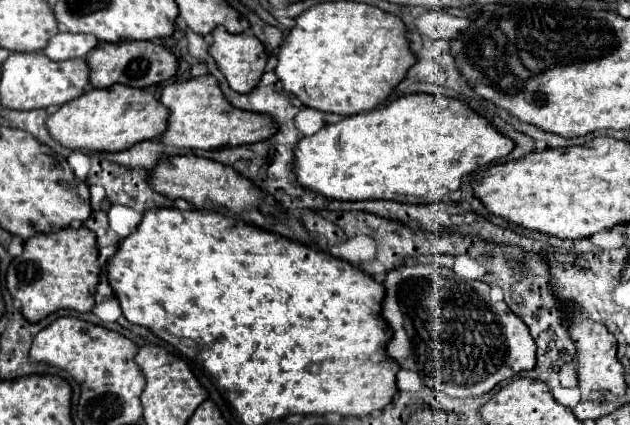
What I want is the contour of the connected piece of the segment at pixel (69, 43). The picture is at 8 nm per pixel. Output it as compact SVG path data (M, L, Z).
M58 33L50 39L44 53L54 61L66 61L74 57L86 57L90 49L94 49L98 39L94 35L74 35L74 33Z

